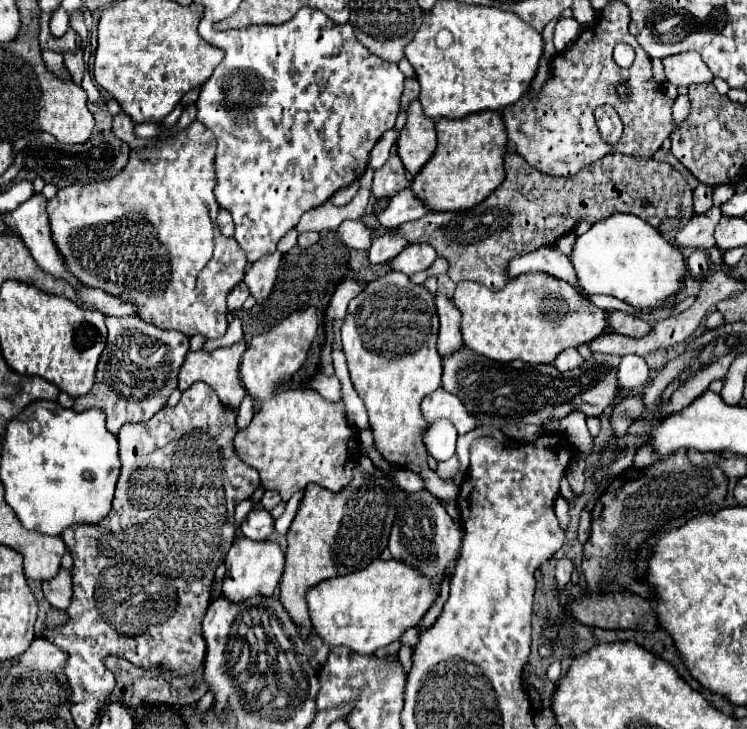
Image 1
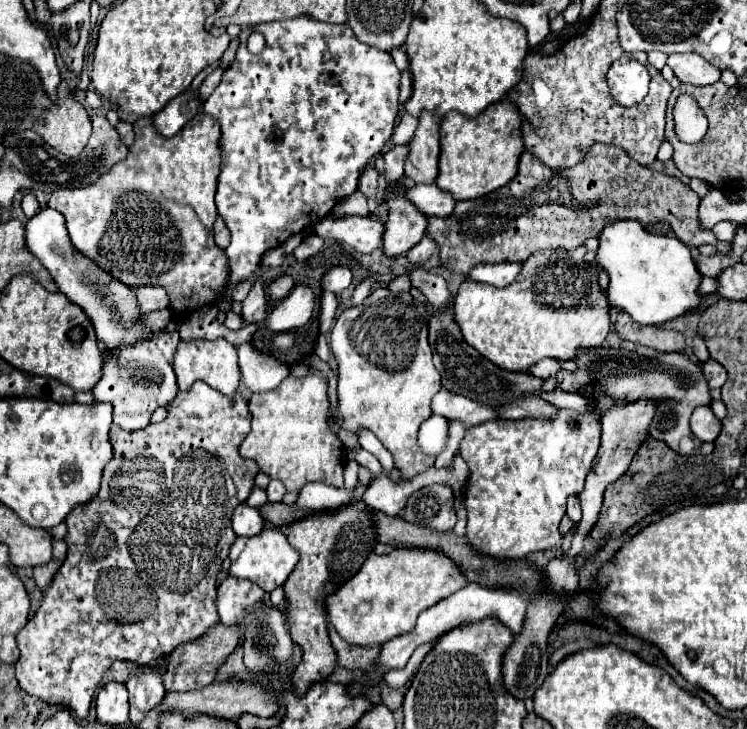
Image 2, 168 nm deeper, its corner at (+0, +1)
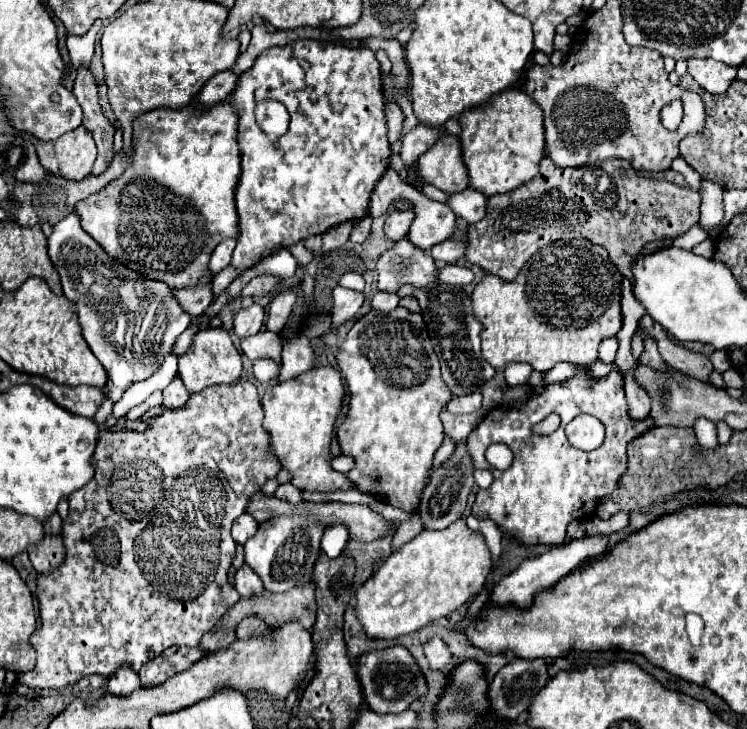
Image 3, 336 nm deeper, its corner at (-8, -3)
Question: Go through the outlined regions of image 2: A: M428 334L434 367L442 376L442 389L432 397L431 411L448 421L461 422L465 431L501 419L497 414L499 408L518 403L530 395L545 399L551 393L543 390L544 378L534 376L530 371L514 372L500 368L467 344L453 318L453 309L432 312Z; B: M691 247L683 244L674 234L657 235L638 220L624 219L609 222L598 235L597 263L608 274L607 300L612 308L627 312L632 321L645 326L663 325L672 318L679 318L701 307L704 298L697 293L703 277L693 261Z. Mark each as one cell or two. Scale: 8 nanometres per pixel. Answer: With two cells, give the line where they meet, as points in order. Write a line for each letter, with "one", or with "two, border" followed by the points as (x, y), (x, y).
A: two, border (442, 387), (453, 393), (473, 399), (477, 403), (492, 407), (496, 411)
B: one

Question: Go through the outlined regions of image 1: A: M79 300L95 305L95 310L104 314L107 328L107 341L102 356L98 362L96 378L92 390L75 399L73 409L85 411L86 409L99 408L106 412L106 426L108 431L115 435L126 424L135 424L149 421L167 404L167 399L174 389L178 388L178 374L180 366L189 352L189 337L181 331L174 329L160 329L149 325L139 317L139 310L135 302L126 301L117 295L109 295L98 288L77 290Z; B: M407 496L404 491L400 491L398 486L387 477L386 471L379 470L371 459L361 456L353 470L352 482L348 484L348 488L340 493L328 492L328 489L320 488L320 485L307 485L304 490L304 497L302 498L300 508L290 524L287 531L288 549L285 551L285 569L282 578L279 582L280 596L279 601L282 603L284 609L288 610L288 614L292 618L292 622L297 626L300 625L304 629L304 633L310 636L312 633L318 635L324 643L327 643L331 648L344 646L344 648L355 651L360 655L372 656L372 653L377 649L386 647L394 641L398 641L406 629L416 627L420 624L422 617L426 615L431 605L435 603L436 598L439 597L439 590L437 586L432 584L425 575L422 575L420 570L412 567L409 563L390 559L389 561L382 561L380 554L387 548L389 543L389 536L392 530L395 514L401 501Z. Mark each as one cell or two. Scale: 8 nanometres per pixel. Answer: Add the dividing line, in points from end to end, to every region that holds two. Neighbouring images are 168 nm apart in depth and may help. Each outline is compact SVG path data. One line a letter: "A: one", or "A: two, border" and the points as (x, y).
A: two, border (105, 316), (122, 316), (138, 316)
B: two, border (379, 558), (376, 558), (359, 570), (321, 580), (305, 593), (312, 632)

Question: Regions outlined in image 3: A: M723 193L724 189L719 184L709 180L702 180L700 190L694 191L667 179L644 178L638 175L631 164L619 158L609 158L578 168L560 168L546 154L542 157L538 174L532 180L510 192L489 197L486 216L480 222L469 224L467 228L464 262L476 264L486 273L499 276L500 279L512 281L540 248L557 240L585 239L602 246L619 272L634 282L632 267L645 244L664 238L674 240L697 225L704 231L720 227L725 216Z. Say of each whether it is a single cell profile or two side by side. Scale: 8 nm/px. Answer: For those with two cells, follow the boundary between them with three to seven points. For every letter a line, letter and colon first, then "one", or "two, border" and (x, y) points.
A: two, border (699, 191), (699, 208), (699, 224)

